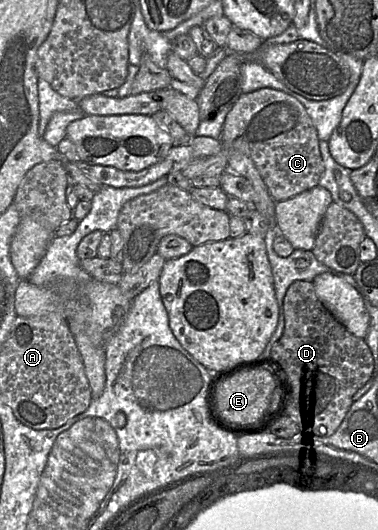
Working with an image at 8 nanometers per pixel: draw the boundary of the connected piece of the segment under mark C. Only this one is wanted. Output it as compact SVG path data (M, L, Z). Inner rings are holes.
M260 88L242 94L228 112L220 137L222 150L212 156L196 158L181 173L189 180L206 176L220 177L228 170L228 151L236 150L249 156L259 171L267 189L275 202L288 200L299 193L319 185L324 172L324 162L320 152L317 129L304 105L296 98L273 88Z

